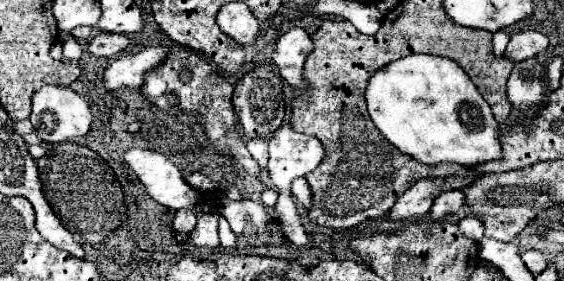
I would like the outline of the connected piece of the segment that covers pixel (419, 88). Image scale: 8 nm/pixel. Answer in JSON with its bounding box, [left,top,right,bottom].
[365,54,501,166]

